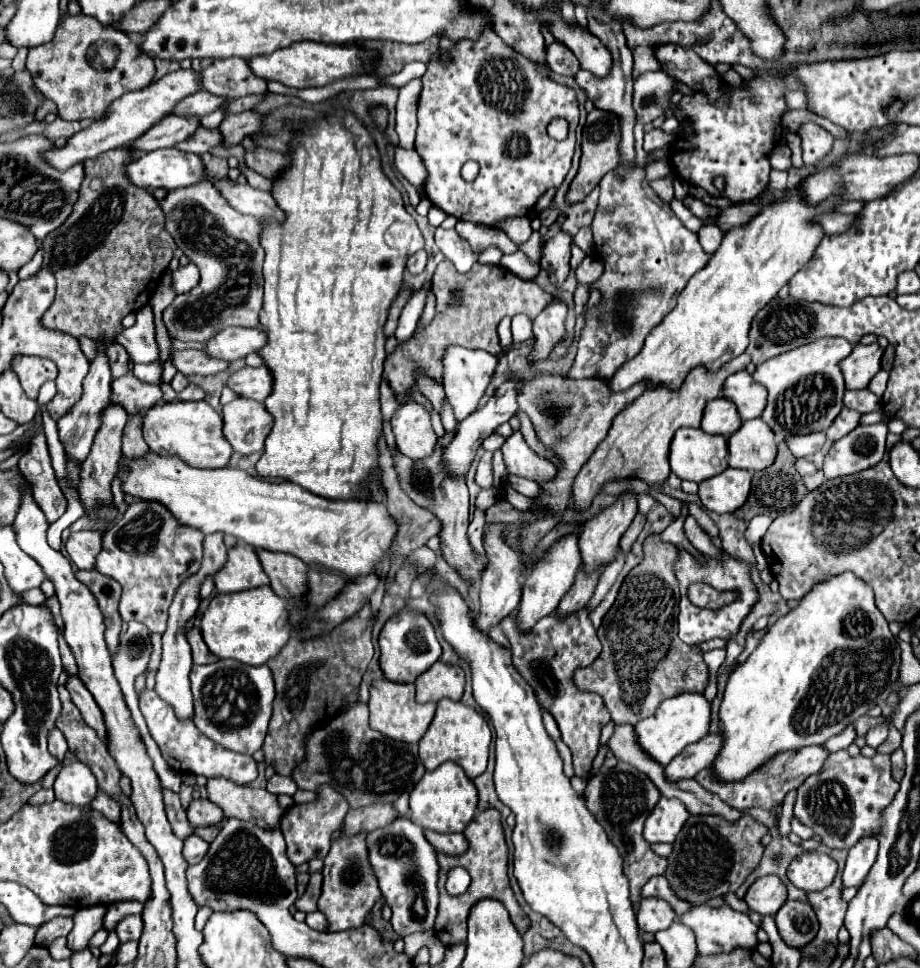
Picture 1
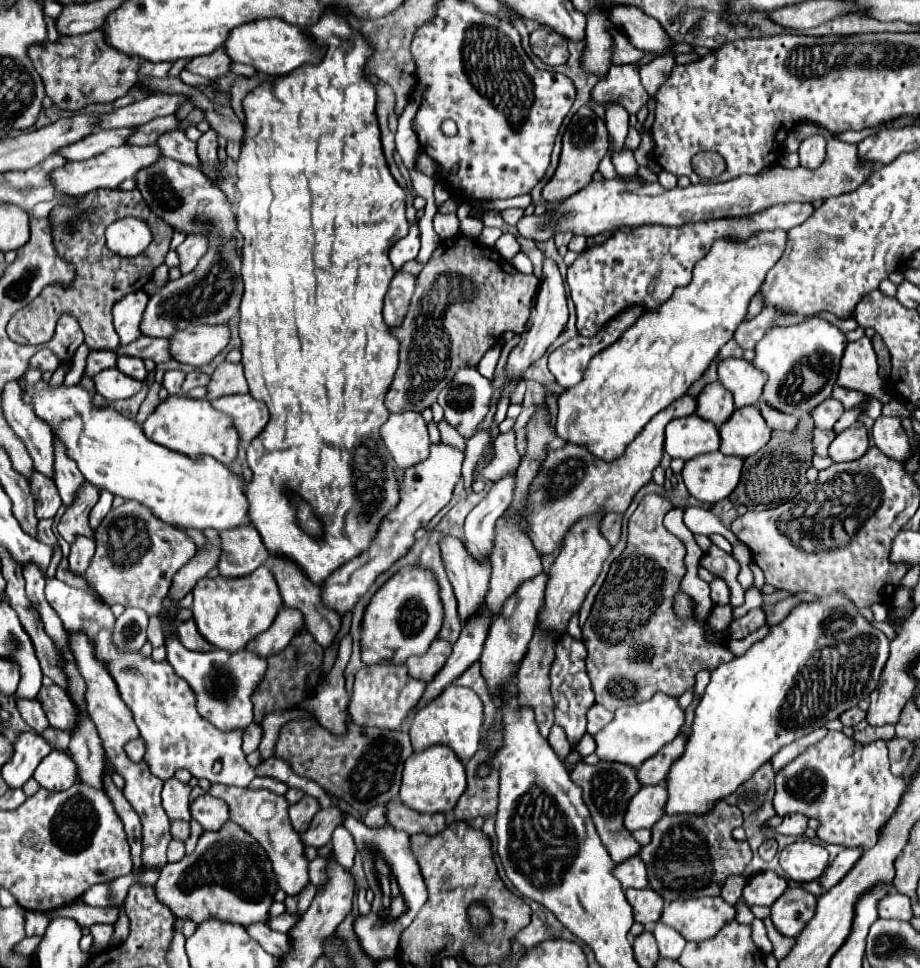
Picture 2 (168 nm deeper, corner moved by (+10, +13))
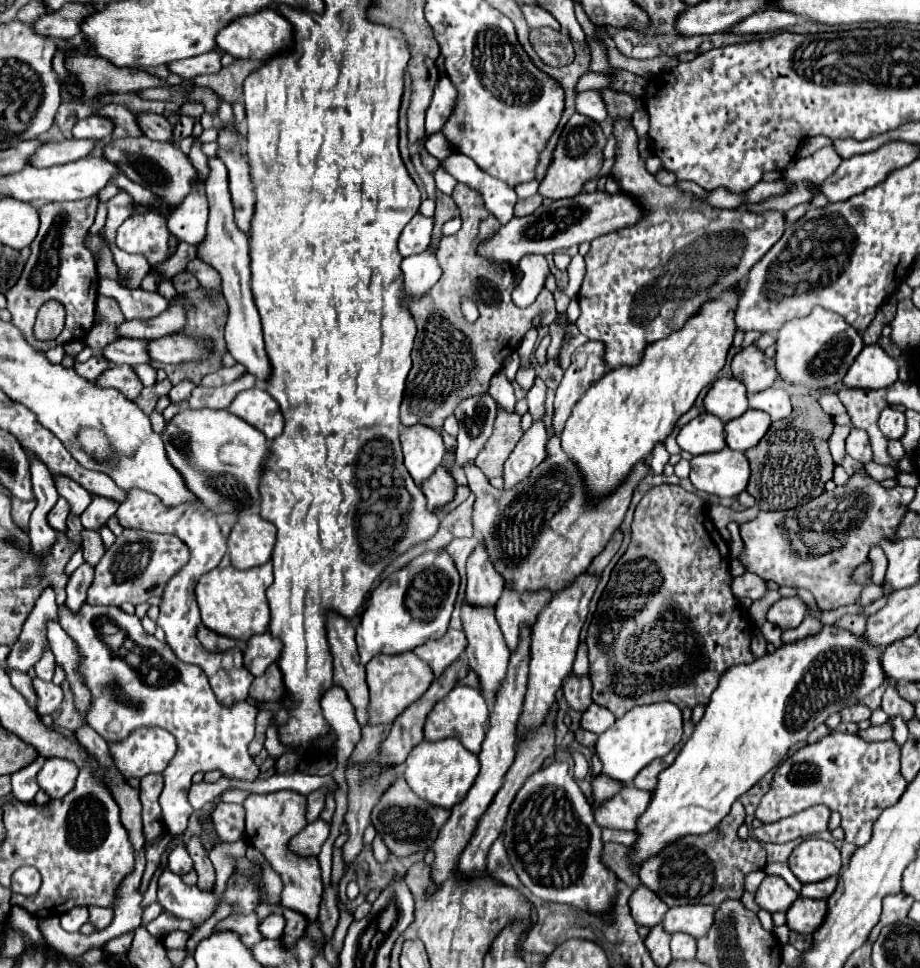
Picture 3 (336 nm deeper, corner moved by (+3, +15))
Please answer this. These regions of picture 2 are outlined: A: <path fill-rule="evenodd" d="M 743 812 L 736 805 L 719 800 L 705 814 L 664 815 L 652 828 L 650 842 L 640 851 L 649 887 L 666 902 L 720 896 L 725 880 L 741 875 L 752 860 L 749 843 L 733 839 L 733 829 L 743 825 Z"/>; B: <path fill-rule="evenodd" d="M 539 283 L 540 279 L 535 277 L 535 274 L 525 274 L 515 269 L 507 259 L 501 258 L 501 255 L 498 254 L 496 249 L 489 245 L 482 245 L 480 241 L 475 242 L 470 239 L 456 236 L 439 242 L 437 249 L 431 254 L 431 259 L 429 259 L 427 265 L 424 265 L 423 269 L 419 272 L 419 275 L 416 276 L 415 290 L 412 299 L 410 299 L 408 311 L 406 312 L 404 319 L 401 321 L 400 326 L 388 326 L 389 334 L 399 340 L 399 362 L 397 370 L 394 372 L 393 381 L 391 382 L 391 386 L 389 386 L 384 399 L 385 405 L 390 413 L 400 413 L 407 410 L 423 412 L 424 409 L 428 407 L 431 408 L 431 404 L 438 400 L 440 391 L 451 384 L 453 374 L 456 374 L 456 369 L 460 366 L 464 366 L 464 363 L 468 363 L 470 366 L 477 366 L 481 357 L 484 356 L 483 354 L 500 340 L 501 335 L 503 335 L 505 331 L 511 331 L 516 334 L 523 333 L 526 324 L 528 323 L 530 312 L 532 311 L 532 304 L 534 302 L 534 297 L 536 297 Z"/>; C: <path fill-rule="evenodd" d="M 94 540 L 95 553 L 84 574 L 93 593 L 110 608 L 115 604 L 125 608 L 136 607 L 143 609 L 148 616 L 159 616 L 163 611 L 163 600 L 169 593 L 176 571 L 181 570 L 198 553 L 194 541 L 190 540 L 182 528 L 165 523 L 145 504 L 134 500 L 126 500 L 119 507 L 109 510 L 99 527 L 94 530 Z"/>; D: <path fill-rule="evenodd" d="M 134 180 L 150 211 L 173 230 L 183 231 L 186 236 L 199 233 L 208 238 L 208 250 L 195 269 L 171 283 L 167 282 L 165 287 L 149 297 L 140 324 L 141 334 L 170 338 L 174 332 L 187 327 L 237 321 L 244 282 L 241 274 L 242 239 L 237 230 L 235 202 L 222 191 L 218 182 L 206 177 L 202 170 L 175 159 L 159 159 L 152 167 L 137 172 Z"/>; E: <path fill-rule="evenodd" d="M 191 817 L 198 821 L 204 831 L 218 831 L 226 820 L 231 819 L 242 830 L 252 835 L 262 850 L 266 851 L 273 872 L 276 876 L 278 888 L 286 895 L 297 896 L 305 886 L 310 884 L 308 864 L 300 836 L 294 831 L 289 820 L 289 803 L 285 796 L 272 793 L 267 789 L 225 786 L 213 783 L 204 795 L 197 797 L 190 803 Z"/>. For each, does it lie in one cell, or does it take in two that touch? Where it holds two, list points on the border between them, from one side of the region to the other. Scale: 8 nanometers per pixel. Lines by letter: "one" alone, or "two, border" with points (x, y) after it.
A: one
B: one
C: one
D: one
E: two, border (206, 793), (219, 797), (222, 800), (228, 808), (229, 818)

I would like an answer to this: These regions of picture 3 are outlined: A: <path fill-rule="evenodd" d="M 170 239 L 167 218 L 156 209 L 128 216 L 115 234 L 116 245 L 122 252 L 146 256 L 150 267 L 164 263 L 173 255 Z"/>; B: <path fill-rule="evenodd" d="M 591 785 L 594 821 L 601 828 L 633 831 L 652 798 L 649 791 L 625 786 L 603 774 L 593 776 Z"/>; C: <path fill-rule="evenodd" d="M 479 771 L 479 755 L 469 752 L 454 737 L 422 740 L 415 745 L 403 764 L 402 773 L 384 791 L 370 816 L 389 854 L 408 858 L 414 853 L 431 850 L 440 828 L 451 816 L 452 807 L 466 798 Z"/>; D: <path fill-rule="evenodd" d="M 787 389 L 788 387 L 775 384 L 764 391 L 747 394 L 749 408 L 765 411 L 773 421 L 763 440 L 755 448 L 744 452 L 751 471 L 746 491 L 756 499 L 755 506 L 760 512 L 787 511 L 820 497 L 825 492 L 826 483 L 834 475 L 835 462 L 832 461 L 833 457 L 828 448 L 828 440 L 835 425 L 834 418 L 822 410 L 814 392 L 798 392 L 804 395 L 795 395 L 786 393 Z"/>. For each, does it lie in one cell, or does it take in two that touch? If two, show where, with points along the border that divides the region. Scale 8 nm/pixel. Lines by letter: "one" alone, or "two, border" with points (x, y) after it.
A: one
B: two, border (625, 786), (609, 797), (593, 808)
C: two, border (402, 773), (409, 787), (421, 799), (450, 809)
D: two, border (792, 394), (790, 396), (790, 414), (784, 419), (773, 421)

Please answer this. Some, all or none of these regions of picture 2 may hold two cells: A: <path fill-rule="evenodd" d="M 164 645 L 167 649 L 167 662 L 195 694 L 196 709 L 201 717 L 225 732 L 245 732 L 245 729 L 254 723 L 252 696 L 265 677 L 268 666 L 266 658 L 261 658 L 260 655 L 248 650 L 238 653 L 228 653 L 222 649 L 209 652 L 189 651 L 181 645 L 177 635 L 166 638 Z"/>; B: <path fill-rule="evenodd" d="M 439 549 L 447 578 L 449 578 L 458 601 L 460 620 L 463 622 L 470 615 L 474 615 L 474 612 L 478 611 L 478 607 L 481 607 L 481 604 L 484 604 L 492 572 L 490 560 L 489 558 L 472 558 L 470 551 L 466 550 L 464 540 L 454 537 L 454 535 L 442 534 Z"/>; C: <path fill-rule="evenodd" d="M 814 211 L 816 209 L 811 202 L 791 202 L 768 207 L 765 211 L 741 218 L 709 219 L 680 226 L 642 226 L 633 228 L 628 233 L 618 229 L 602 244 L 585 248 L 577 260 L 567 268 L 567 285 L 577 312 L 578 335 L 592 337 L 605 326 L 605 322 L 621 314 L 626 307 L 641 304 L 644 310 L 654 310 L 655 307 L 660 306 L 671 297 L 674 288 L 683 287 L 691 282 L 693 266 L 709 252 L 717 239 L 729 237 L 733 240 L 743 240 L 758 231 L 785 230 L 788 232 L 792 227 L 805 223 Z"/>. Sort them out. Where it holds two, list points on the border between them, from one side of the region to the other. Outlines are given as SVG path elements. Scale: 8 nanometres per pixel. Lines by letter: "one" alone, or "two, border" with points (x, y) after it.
A: one
B: one
C: one

